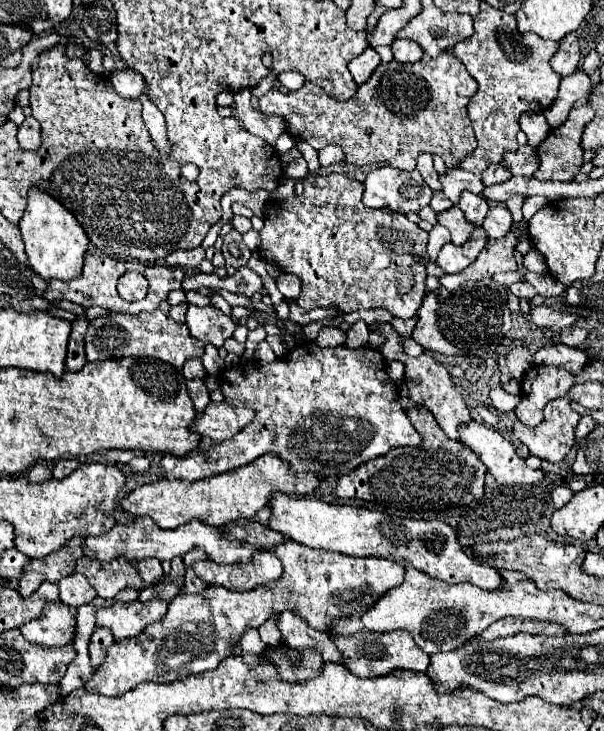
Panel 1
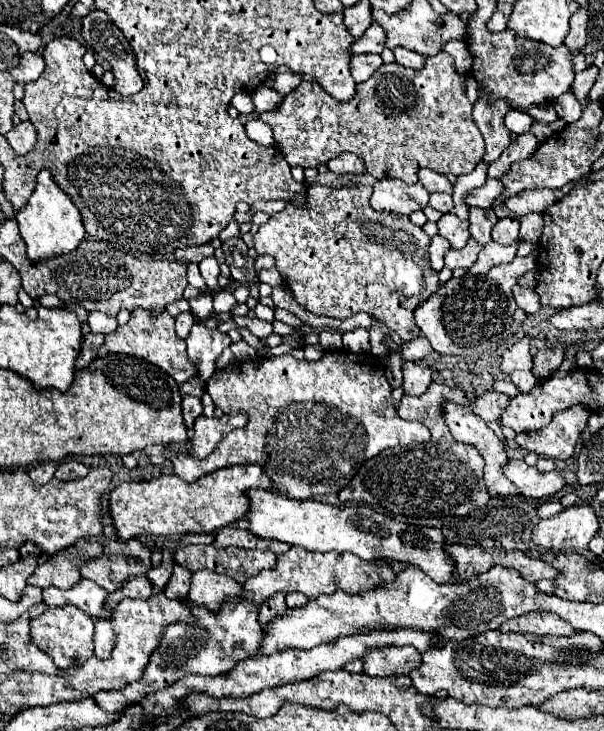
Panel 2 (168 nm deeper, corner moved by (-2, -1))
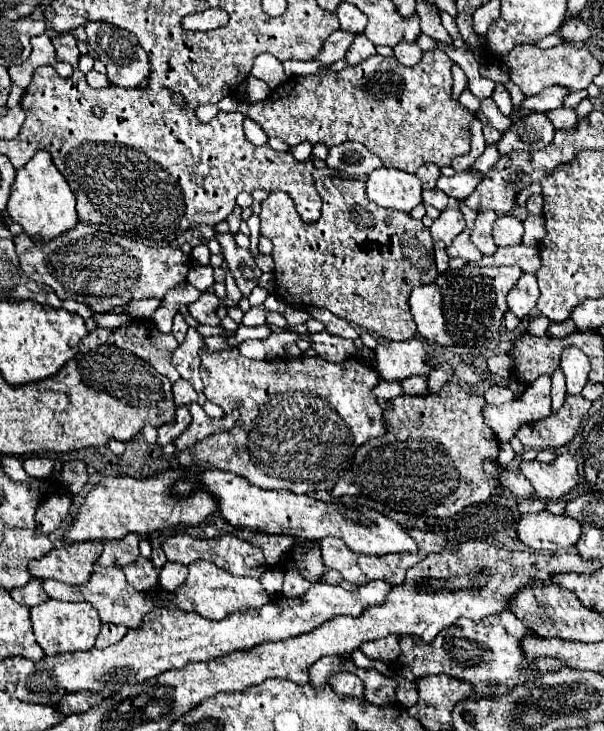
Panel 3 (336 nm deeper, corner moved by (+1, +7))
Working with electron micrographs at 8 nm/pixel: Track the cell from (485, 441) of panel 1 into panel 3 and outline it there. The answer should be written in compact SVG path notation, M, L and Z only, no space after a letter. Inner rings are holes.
M560 454L554 462L542 464L538 460L534 462L522 462L520 470L528 480L532 482L538 498L542 500L560 500L566 496L578 482L578 464L572 454Z

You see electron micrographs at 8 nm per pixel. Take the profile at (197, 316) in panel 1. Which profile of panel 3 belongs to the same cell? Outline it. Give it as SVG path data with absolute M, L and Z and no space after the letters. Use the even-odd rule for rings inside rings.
M190 328L186 334L186 340L172 352L174 368L178 370L178 374L184 380L188 380L192 384L192 388L196 392L202 392L202 388L204 388L204 384L200 380L200 372L198 372L198 366L200 366L198 350L202 346L204 346L204 338L194 328Z

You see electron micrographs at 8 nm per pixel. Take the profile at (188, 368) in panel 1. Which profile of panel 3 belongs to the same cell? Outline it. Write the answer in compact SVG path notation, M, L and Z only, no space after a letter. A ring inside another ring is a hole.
M182 378L174 384L172 392L174 392L174 404L176 404L176 406L188 406L190 402L196 402L196 398L198 398L198 394L196 394L196 392L190 388L190 384L186 384L186 380L182 380Z

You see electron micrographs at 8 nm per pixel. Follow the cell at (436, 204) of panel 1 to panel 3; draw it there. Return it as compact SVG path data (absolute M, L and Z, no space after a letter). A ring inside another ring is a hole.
M438 188L428 190L428 192L424 190L422 192L422 204L430 204L430 206L434 206L438 210L444 210L444 208L450 206L450 198L444 192L440 192Z

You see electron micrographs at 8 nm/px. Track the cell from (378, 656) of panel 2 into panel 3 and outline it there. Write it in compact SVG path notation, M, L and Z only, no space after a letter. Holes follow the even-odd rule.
M386 636L380 640L372 640L362 644L360 648L368 658L374 660L382 660L386 664L394 664L396 658L400 656L400 644L398 644L398 636Z

